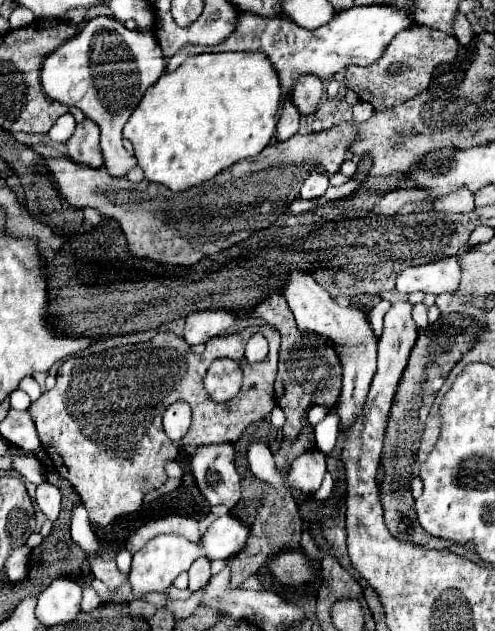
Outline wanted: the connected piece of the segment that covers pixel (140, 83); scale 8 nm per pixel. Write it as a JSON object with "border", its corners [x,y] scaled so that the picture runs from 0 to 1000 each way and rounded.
{"border":[[[194,25],[149,60],[93,92],[85,105],[85,136],[105,158],[154,168],[174,187],[202,200],[210,263],[222,279],[246,282],[275,263],[275,250],[246,231],[246,203],[291,146],[319,130],[331,111],[335,98],[311,51],[259,48],[230,29]]]}

